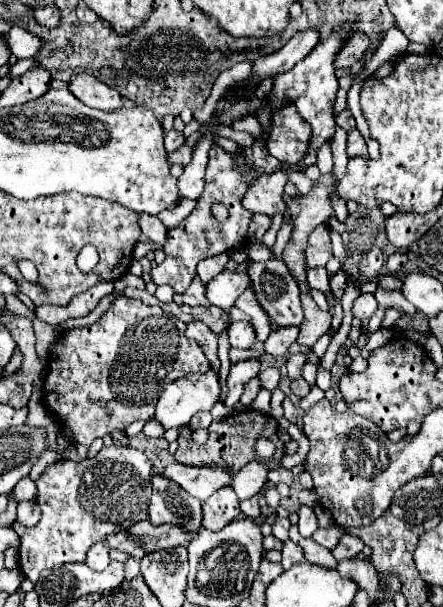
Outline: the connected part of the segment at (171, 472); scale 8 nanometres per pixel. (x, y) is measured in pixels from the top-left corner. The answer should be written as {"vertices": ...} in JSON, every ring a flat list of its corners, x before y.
{"vertices":[[181,463,167,465,163,475,181,485,191,497,197,497,199,501,205,501,217,489,231,485,235,477,229,469,223,467,189,467]]}

